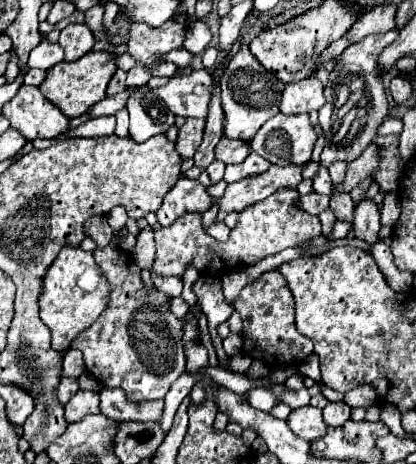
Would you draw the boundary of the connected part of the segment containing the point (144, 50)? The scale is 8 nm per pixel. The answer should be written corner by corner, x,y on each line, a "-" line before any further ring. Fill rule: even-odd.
167,20
161,28
149,28
147,24
131,24
131,38
127,42
127,48
129,48
129,54
139,62
139,66
129,70
129,74
127,74
127,86
147,84
147,80
151,78
149,64
157,64
159,62
157,54
181,48
181,44
185,40
185,32
187,32
187,26
181,24
181,22
175,22
175,20

